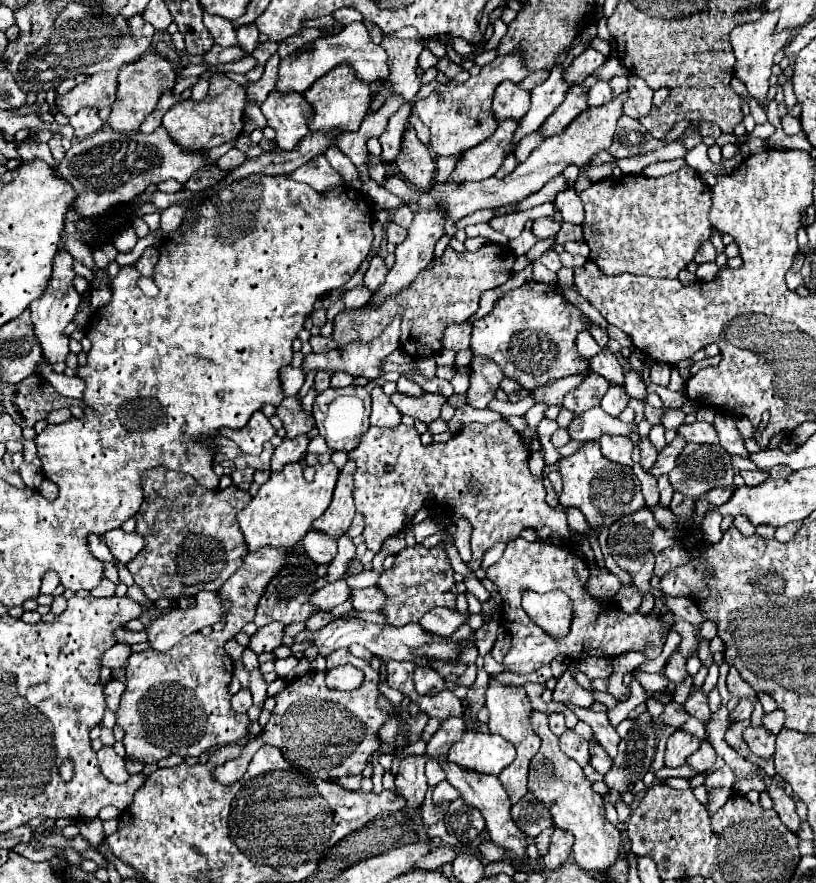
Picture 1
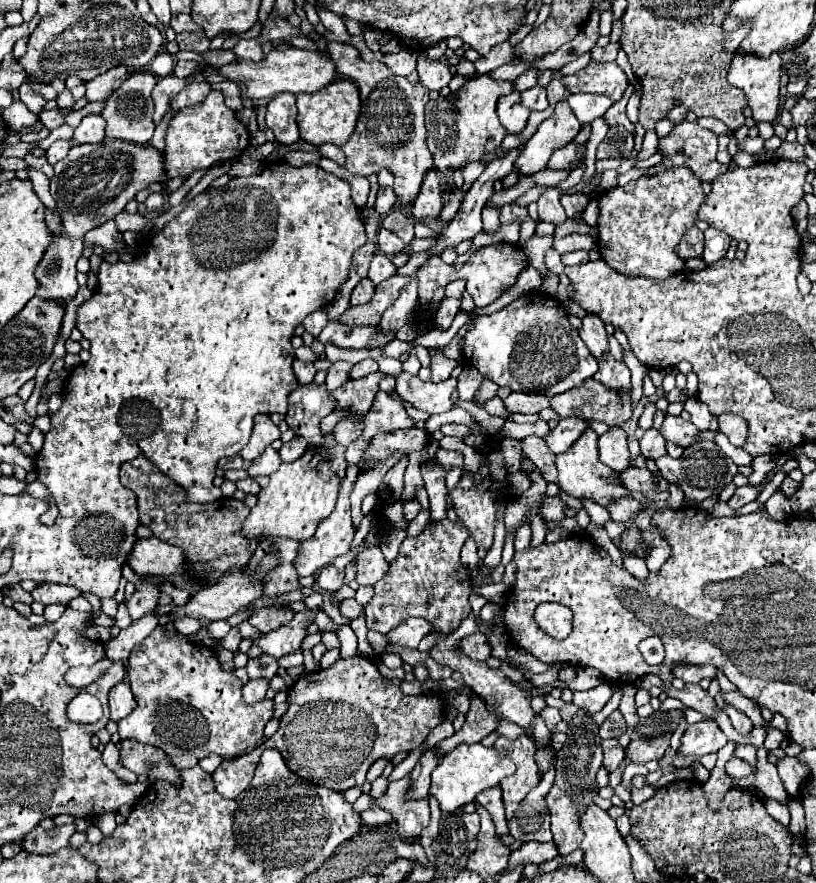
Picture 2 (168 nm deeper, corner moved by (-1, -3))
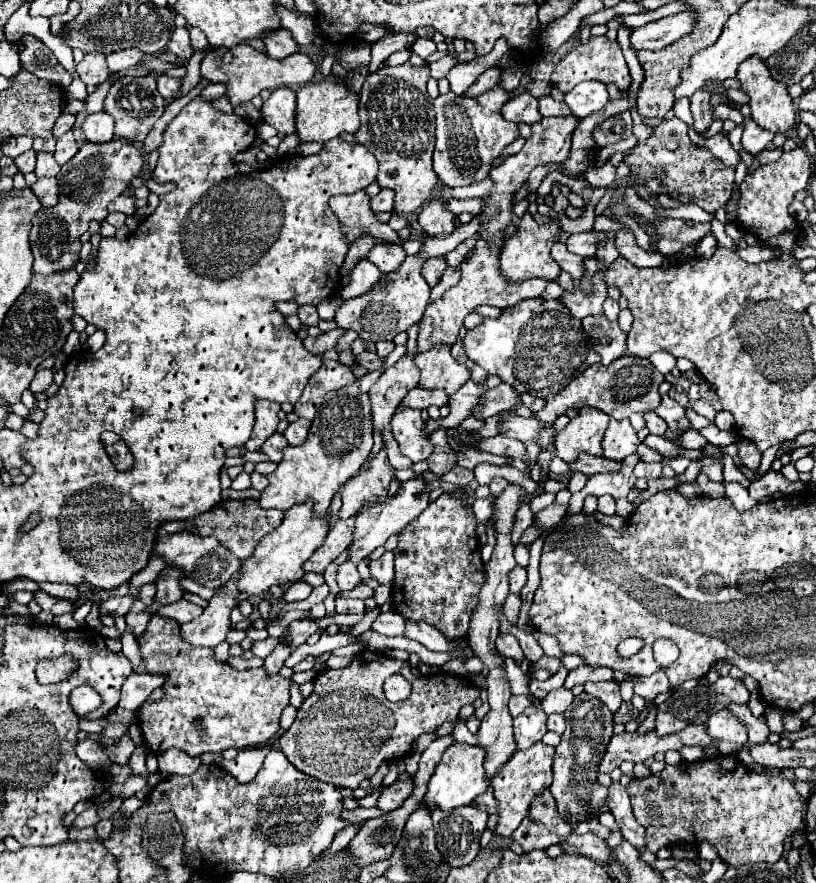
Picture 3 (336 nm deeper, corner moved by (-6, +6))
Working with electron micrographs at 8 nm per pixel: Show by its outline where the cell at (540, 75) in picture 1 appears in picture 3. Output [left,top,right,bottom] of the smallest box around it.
[537,95,571,117]

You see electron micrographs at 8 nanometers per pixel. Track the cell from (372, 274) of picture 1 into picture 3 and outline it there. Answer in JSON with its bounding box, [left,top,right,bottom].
[367,243,405,273]

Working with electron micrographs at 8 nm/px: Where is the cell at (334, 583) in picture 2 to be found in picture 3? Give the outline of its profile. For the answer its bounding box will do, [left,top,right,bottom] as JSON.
[337,561,361,591]

